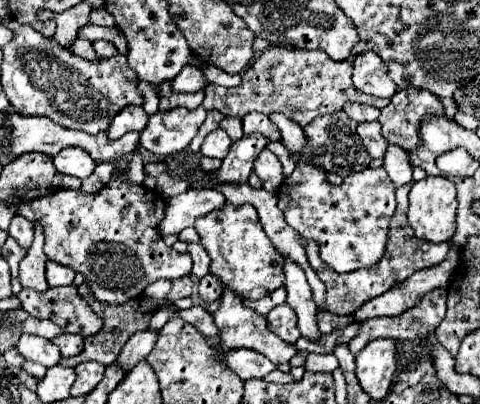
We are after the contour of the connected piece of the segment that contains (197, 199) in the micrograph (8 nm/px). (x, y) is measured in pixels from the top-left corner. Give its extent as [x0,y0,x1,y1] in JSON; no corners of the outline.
[157,188,225,236]

